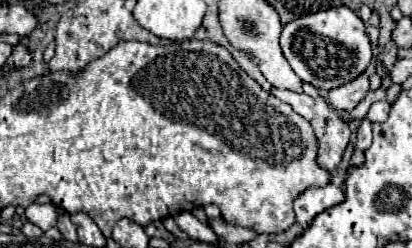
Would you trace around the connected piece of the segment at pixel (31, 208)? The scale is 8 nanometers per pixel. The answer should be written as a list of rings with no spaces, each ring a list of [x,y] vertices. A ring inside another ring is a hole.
[[[29,204],[25,208],[25,218],[29,222],[33,222],[35,226],[39,226],[43,232],[47,232],[49,228],[55,226],[57,222],[57,214],[55,214],[55,206],[53,204]]]

